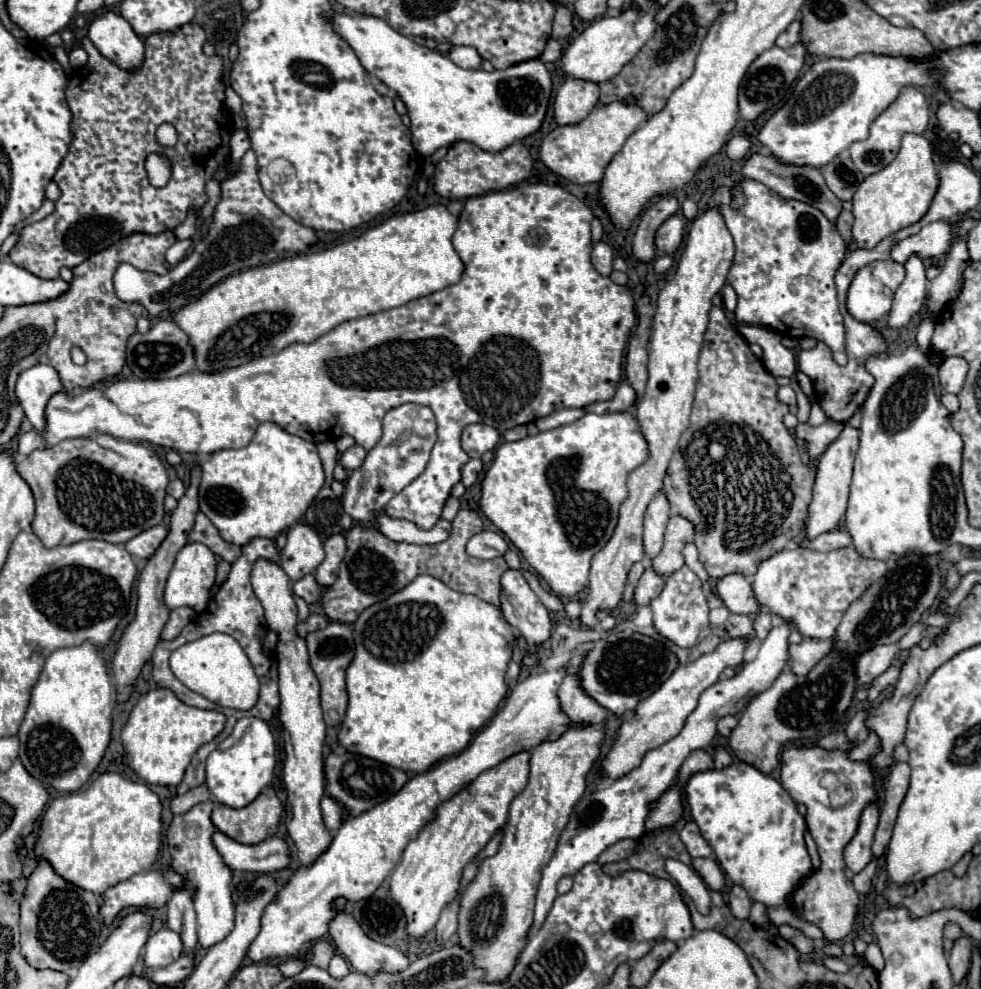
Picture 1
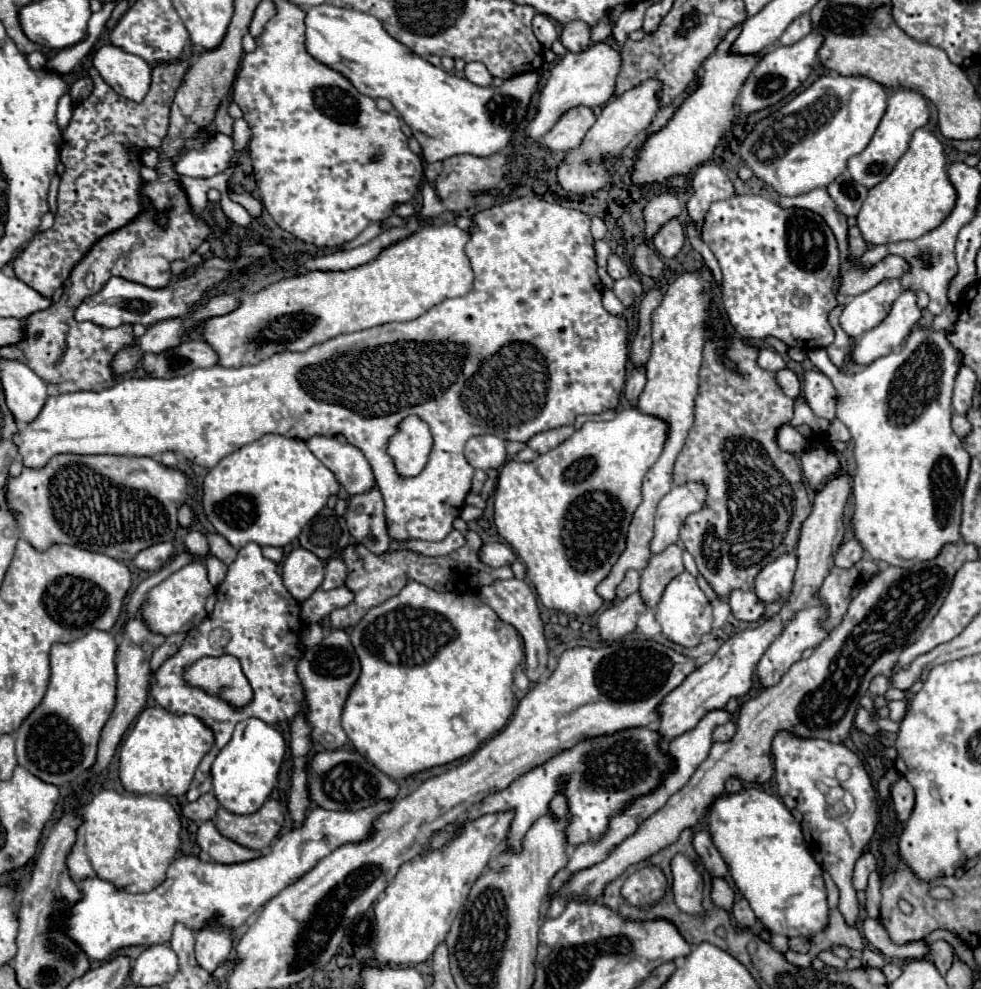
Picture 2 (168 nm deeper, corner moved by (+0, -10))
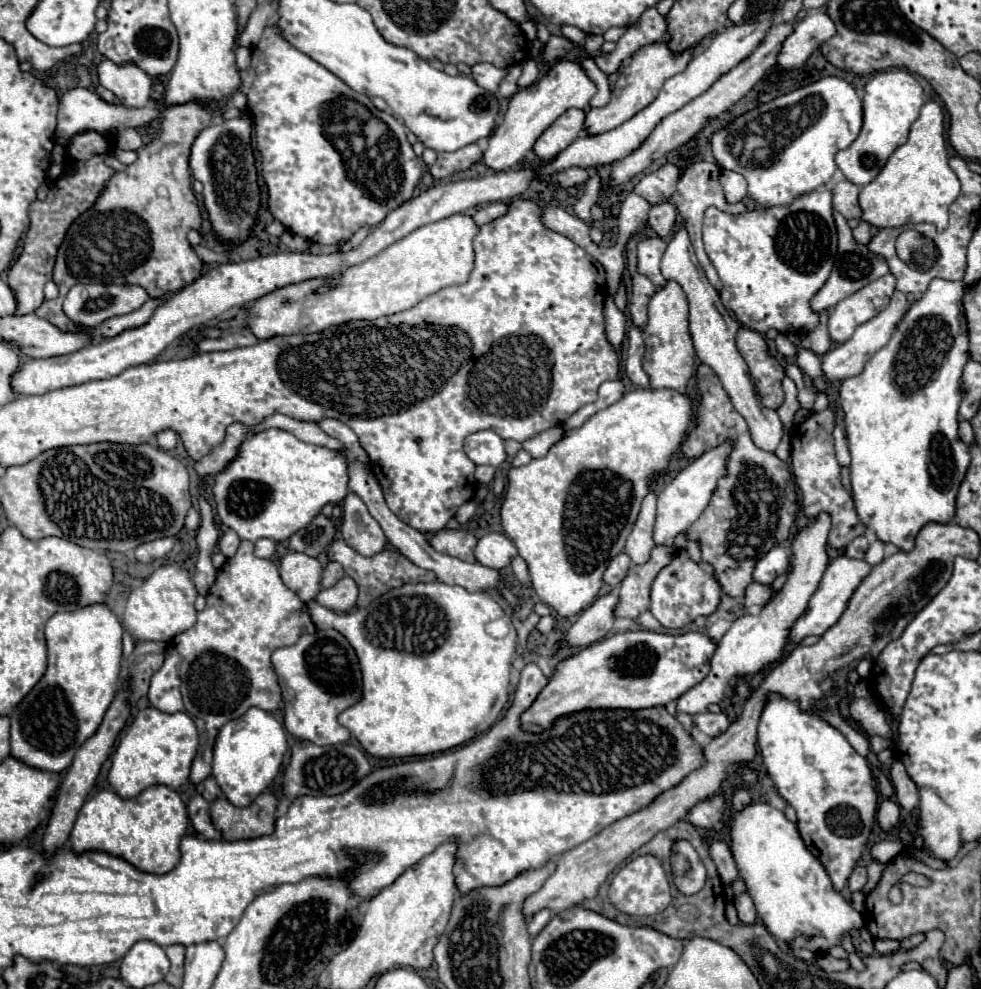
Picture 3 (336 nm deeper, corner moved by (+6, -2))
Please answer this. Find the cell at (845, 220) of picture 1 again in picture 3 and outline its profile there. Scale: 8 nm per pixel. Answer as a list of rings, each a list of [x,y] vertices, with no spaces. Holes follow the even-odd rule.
[[[860,222],[852,232],[854,232],[854,238],[856,238],[856,242],[858,244],[868,244],[870,242],[870,238],[872,238],[872,234],[870,234],[870,224],[868,222]]]

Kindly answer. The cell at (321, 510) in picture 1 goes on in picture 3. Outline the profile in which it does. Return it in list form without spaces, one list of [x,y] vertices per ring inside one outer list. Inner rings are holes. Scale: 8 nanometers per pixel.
[[[320,514],[312,520],[308,528],[296,532],[290,538],[290,550],[316,558],[330,546],[332,538],[334,538],[334,522]]]

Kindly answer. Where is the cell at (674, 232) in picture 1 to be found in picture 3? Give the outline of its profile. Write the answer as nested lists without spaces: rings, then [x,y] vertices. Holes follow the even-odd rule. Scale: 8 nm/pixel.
[[[660,202],[650,206],[650,216],[648,216],[648,226],[654,230],[658,236],[668,236],[674,228],[676,222],[676,206],[670,202]]]

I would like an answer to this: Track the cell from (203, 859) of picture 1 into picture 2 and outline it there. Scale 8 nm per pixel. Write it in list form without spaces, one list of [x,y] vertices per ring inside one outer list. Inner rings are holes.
[[[230,928],[226,930],[198,930],[196,932],[196,960],[198,964],[212,972],[220,962],[224,962],[232,952]]]

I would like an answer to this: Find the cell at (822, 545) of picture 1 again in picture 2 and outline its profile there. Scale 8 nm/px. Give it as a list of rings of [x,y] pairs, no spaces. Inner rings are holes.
[[[848,540],[848,542],[844,542],[844,544],[838,548],[838,552],[836,552],[836,556],[834,556],[834,564],[840,566],[840,568],[850,568],[850,566],[852,566],[854,562],[858,562],[862,556],[864,556],[862,546],[860,546],[856,540]]]

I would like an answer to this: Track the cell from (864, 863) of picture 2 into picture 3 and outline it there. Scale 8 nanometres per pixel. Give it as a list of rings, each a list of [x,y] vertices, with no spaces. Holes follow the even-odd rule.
[[[862,864],[856,866],[856,870],[854,870],[854,872],[850,874],[850,878],[848,878],[848,888],[850,888],[850,892],[862,892],[866,880],[868,880],[866,868],[864,868]]]

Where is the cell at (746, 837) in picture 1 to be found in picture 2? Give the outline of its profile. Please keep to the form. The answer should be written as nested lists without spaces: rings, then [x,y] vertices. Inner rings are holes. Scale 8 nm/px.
[[[742,788],[734,794],[722,794],[710,804],[708,832],[724,862],[728,864],[734,884],[738,886],[740,894],[750,902],[750,908],[768,932],[786,934],[788,938],[800,934],[812,936],[826,926],[828,904],[820,866],[806,848],[800,822],[796,822],[796,818],[790,814],[780,798],[766,794],[758,788]]]

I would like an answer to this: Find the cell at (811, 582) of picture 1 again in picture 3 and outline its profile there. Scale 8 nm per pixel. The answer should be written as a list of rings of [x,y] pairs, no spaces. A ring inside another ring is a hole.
[[[774,546],[764,558],[758,560],[754,568],[754,580],[760,584],[772,584],[778,574],[784,574],[790,566],[788,550],[782,546]]]

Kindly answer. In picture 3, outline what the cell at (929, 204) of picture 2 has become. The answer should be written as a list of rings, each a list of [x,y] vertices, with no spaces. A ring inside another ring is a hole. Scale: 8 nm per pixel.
[[[928,100],[910,128],[908,142],[896,148],[882,172],[860,190],[862,220],[876,228],[900,228],[904,224],[932,222],[938,228],[948,224],[948,208],[960,194],[960,180],[948,166],[944,138],[944,112],[938,102]]]

